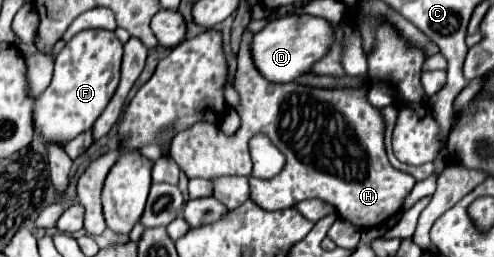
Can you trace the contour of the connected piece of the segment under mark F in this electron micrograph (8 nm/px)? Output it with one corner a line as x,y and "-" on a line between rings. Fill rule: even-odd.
87,29
65,43
55,57
51,85
35,101
35,127
41,129
45,143
63,145
93,127
119,85
121,57
123,45
113,31

